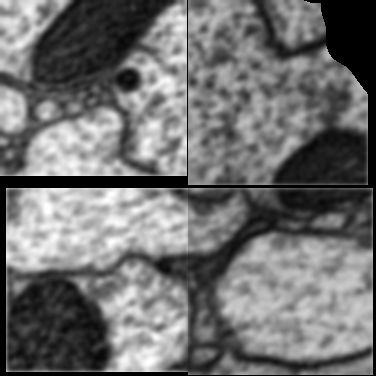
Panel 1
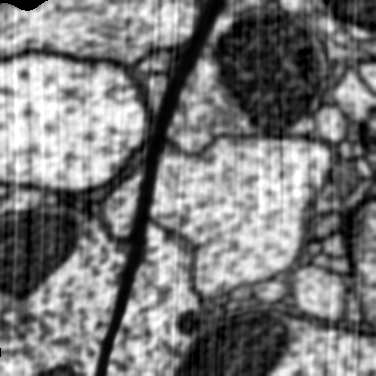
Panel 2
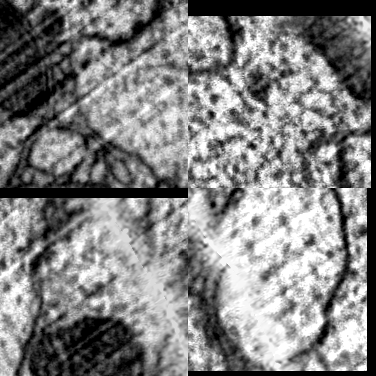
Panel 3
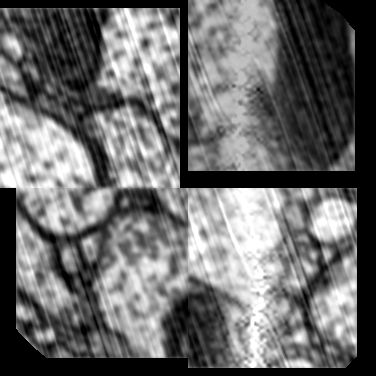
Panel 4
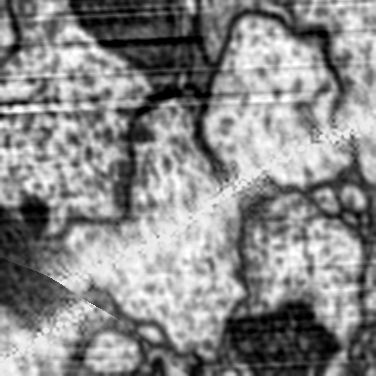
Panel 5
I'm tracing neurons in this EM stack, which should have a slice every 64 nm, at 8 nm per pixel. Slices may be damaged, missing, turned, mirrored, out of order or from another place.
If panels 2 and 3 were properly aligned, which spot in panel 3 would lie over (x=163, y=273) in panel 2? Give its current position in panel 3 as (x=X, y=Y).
(x=106, y=10)

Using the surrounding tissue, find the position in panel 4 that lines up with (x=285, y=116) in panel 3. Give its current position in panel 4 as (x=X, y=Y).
(x=163, y=50)

